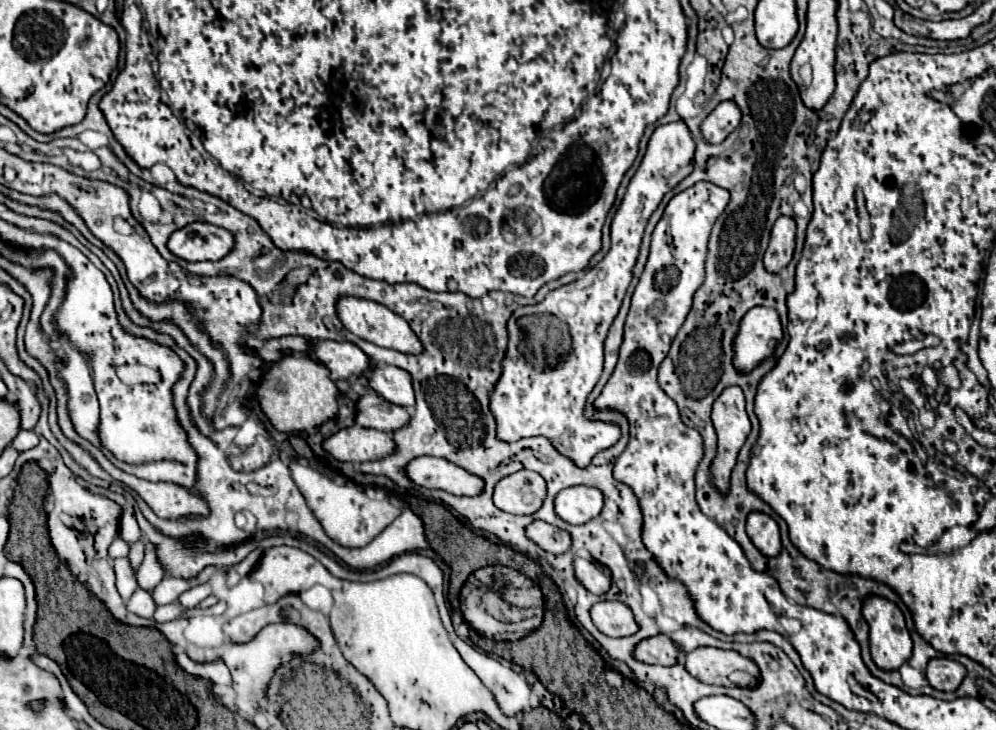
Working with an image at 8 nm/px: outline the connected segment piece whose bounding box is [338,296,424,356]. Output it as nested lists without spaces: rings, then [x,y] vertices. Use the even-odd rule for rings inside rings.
[[[346,296],[346,298],[340,298],[338,302],[338,316],[342,320],[342,324],[352,332],[356,334],[358,338],[362,340],[368,340],[376,346],[384,346],[384,348],[392,348],[392,350],[398,350],[402,354],[422,354],[424,352],[424,344],[420,342],[420,338],[414,334],[414,330],[410,328],[410,324],[394,314],[392,310],[388,310],[386,306],[378,304],[378,302],[372,302],[372,300],[360,300],[360,298],[352,298],[352,296]]]

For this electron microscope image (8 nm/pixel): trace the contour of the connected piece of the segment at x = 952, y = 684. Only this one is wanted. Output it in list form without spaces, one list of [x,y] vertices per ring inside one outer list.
[[[934,658],[928,662],[926,680],[932,688],[940,692],[954,692],[964,676],[966,676],[966,668],[956,660]]]

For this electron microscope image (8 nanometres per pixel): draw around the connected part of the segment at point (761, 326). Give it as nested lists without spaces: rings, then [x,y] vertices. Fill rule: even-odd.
[[[756,306],[748,310],[734,340],[734,366],[738,370],[752,370],[774,352],[782,338],[784,332],[774,308]]]

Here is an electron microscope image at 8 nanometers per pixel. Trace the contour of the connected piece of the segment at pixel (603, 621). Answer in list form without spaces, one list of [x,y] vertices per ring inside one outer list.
[[[598,602],[590,610],[592,622],[606,636],[622,638],[632,636],[640,630],[632,610],[624,602]]]

